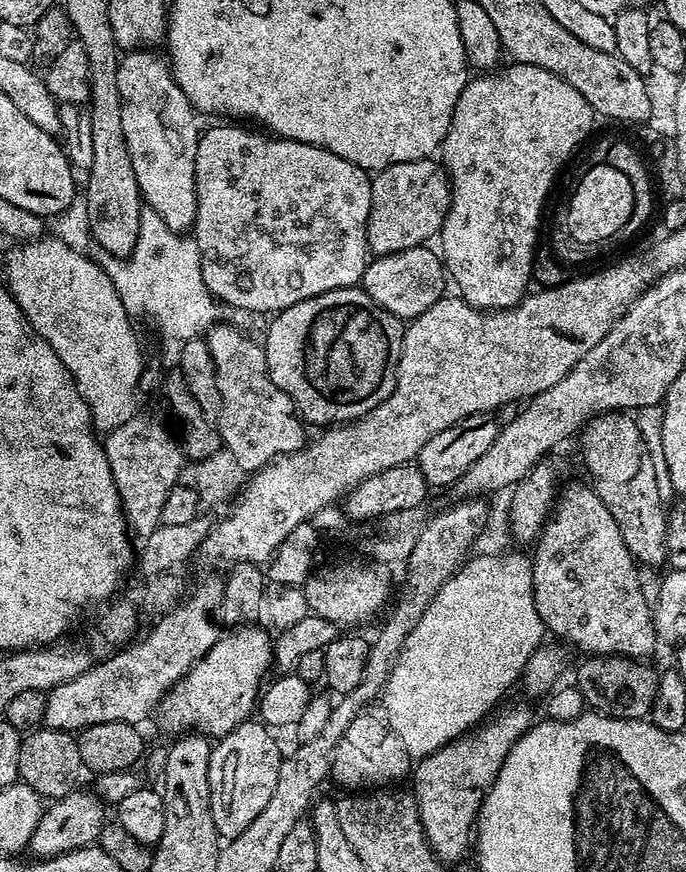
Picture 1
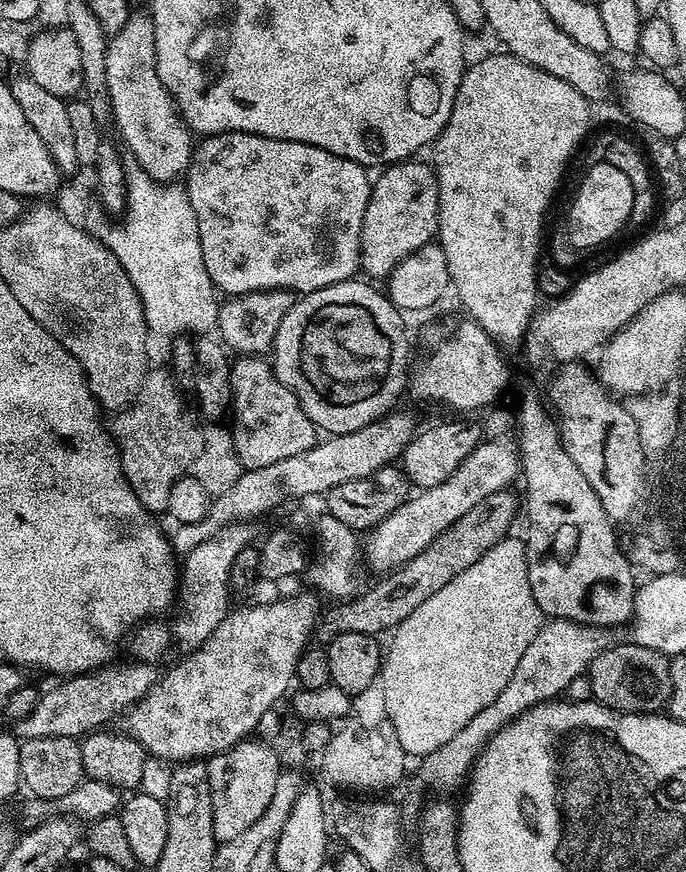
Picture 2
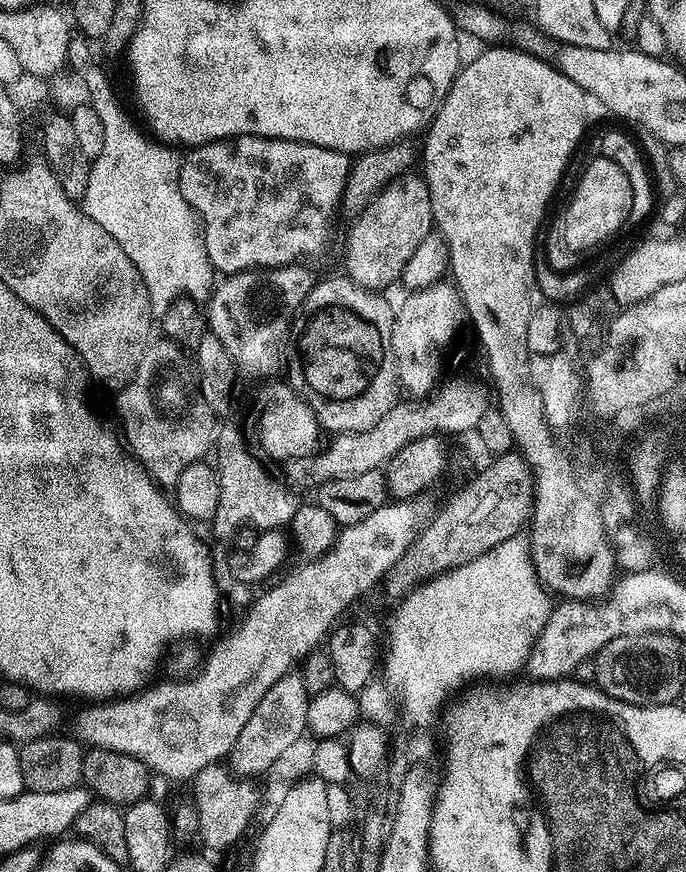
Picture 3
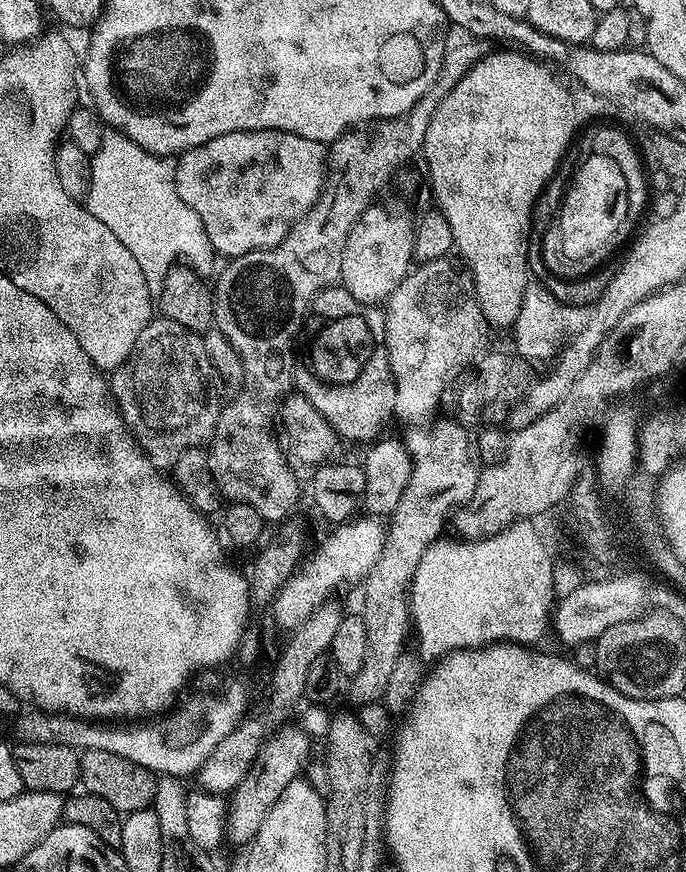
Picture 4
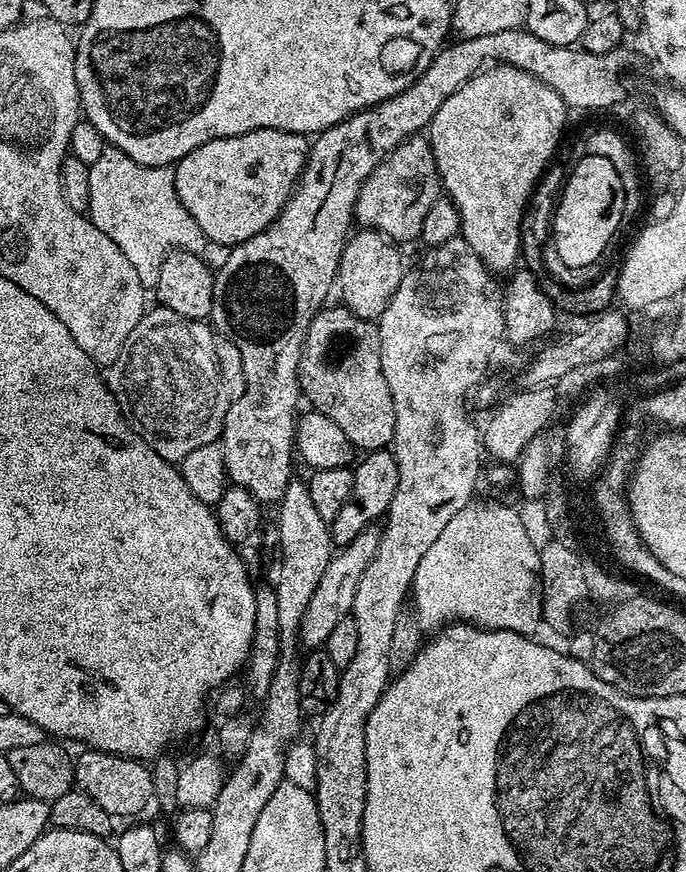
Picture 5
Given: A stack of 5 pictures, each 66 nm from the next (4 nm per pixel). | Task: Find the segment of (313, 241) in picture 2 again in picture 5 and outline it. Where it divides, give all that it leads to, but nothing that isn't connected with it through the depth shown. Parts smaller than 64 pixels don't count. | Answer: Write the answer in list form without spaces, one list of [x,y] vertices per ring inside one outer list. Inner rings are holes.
[[[277,128],[211,140],[176,161],[178,198],[212,244],[241,244],[276,221],[306,168],[309,151],[307,135]]]

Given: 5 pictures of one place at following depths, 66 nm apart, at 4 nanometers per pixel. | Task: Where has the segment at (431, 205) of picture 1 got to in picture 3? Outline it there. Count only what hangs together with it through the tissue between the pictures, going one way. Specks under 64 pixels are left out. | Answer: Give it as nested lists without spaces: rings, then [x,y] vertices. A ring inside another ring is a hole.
[[[409,170],[403,176],[395,176],[386,187],[374,197],[360,215],[351,221],[352,229],[348,232],[348,242],[344,254],[344,268],[349,280],[370,292],[383,293],[392,283],[399,281],[404,275],[406,262],[410,262],[410,254],[418,250],[418,242],[422,238],[433,235],[434,225],[430,210],[430,190],[426,186],[423,175]]]

